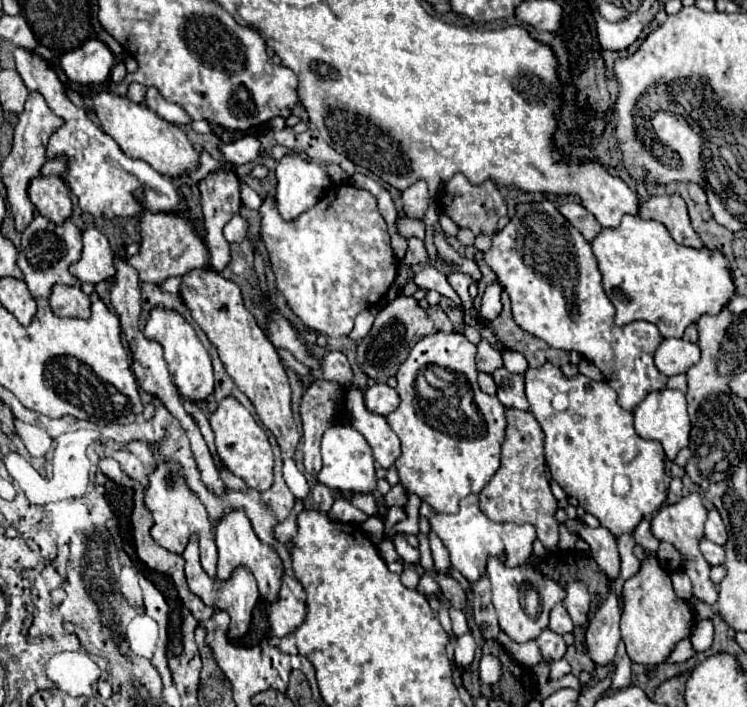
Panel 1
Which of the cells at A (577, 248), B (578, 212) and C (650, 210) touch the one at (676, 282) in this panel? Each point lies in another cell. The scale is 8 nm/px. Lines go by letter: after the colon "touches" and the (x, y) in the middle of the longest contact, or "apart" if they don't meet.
A: touches (612, 302)
B: touches (596, 235)
C: touches (670, 233)

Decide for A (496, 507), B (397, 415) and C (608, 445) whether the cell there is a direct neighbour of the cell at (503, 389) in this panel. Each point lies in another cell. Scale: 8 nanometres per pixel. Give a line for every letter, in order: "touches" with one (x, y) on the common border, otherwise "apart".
A: touches (517, 408)
B: touches (500, 401)
C: touches (525, 392)

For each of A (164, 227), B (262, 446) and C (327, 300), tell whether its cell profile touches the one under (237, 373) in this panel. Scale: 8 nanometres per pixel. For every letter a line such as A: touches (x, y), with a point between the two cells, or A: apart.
A: touches (195, 269)
B: touches (260, 423)
C: apart

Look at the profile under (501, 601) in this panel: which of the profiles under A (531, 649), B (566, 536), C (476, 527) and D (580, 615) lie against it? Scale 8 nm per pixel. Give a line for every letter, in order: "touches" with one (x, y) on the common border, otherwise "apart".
A: touches (514, 640)
B: apart
C: touches (506, 561)
D: touches (565, 595)

